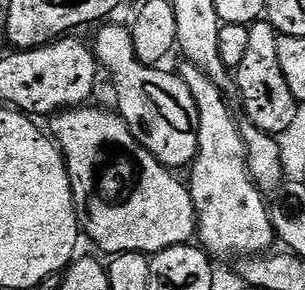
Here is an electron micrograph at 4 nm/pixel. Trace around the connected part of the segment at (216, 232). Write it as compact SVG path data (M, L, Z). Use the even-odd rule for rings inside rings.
M185 62L183 66L184 68L179 68L178 74L186 81L194 97L200 122L200 127L196 130L196 158L190 164L190 190L196 210L199 246L212 257L255 257L271 252L272 243L277 242L276 230L268 216L265 196L252 180L240 123L232 116L232 111L228 108L229 100L218 89L218 85L214 85L212 78L202 73L202 69L198 69L193 63Z

